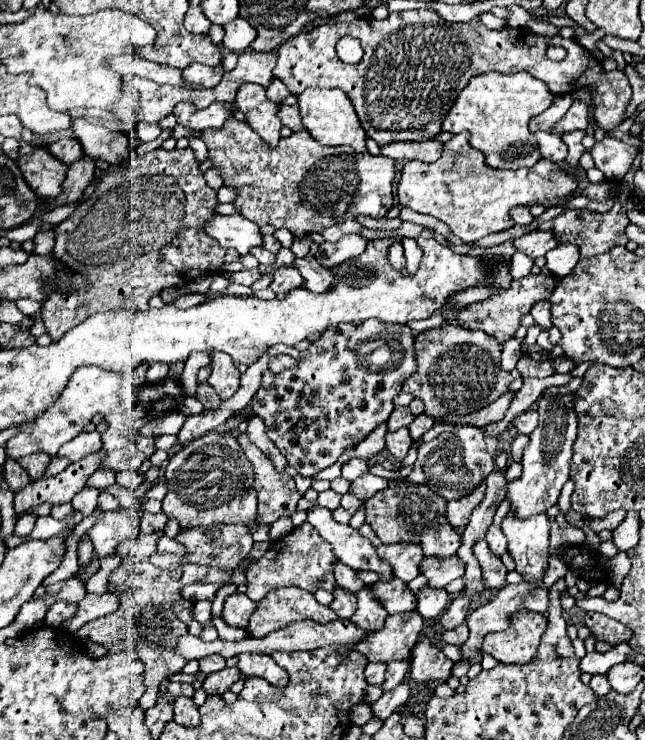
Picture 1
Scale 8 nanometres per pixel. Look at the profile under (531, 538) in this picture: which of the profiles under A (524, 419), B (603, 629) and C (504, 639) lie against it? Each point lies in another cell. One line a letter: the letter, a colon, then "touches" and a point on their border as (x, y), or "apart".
A: apart
B: apart
C: apart

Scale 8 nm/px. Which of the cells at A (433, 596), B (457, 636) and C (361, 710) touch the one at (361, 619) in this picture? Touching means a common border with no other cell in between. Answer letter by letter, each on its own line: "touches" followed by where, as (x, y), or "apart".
A: apart
B: apart
C: apart

